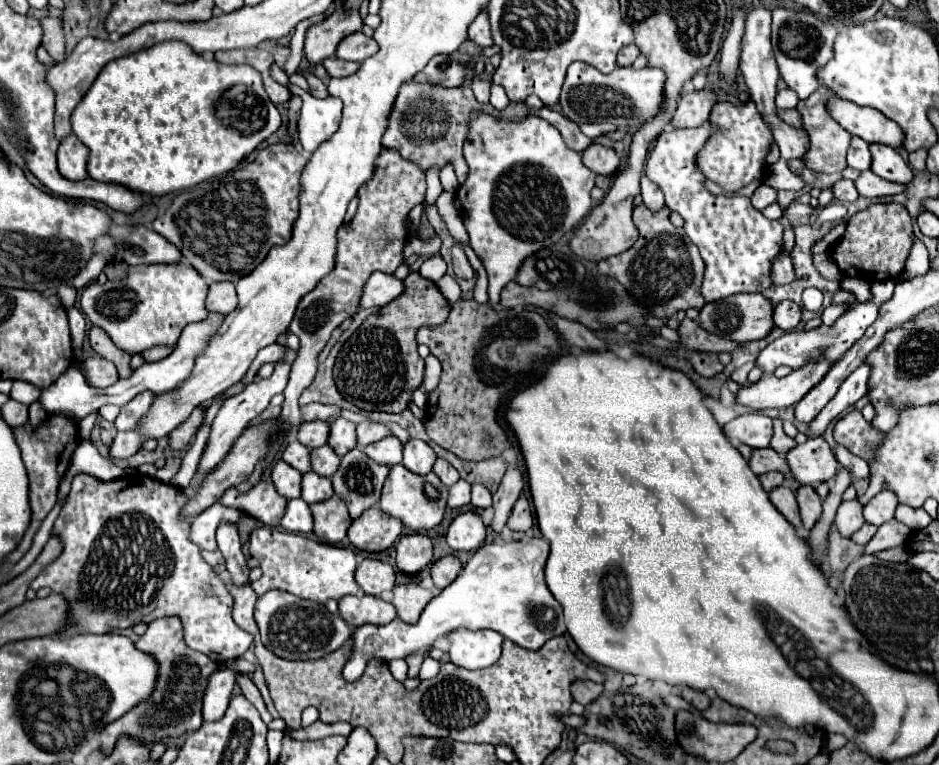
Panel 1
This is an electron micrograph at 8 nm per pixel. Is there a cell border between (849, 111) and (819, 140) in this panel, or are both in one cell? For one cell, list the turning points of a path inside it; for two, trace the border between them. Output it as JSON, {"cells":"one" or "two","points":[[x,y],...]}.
{"cells":"two","points":[[828,93],[827,111],[851,135]]}

